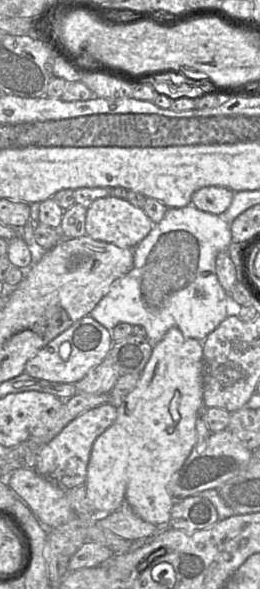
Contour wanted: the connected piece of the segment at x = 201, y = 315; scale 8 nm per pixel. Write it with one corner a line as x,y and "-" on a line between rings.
192,204
182,208
168,208
163,219
154,224
148,235
133,248
131,270
112,283
108,293
89,316
108,330
113,330
122,322
132,326
141,325
151,345
160,342
172,327
177,327
186,338
204,341
231,311
229,294
219,283
216,274
216,258
219,253
228,252
232,242
230,223
222,216
204,212

